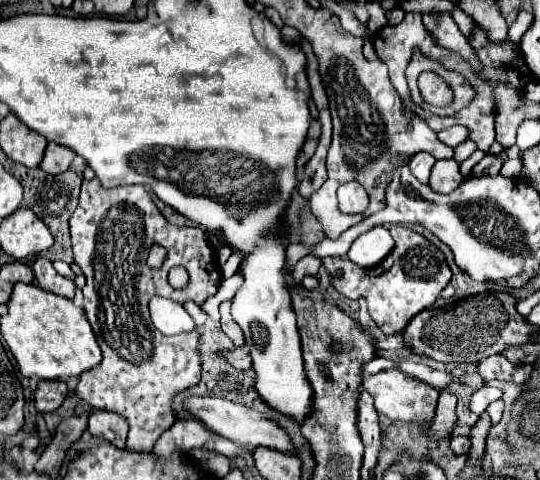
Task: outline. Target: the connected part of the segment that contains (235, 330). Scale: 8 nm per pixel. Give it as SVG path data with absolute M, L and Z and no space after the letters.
M224 302L220 304L220 314L222 314L222 330L224 334L234 342L234 344L242 344L244 342L244 336L242 336L242 330L240 326L232 320L232 314L230 314L230 302Z

